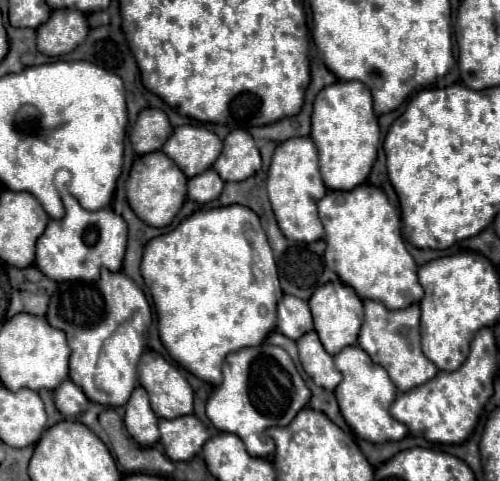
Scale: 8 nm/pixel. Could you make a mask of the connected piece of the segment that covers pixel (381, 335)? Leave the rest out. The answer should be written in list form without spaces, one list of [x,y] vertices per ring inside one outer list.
[[[364,300],[364,324],[358,336],[358,346],[376,362],[386,368],[400,392],[408,392],[426,380],[432,380],[438,368],[424,356],[420,348],[420,306],[412,304],[404,310],[388,310],[378,300]]]

